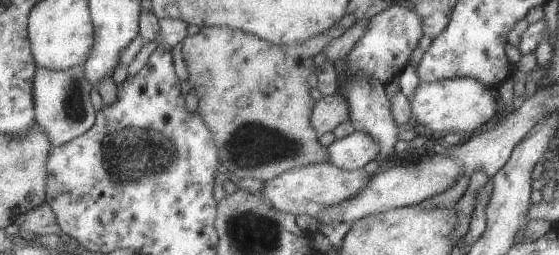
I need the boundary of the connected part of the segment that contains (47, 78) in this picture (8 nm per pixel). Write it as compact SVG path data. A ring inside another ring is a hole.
M86 65L69 69L68 71L56 71L48 68L38 67L36 78L36 101L37 114L44 133L50 136L52 143L56 146L69 144L77 140L85 133L91 132L91 129L98 123L98 112L93 105L93 88L94 84L88 79Z

